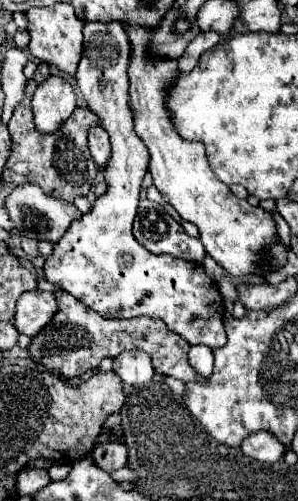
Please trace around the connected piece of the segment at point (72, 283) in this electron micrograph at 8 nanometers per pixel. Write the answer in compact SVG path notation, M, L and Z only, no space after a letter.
M85 23L83 27L83 57L79 61L75 79L79 91L85 95L87 105L99 115L103 129L111 137L111 163L105 169L105 181L109 185L107 193L97 197L91 211L81 215L63 239L59 239L53 247L53 253L45 259L45 279L63 291L71 293L77 297L81 303L97 311L101 317L109 319L131 319L131 317L141 317L149 315L153 319L161 319L169 331L181 335L189 345L207 345L211 349L223 347L227 337L225 337L225 327L223 327L223 297L215 285L213 279L205 275L205 269L201 263L187 263L185 259L175 259L171 255L151 255L141 247L133 233L133 219L137 215L137 205L139 205L139 193L141 193L141 179L147 173L147 149L143 147L141 139L133 131L131 123L131 109L129 109L129 95L127 95L127 67L131 63L131 41L121 23Z

